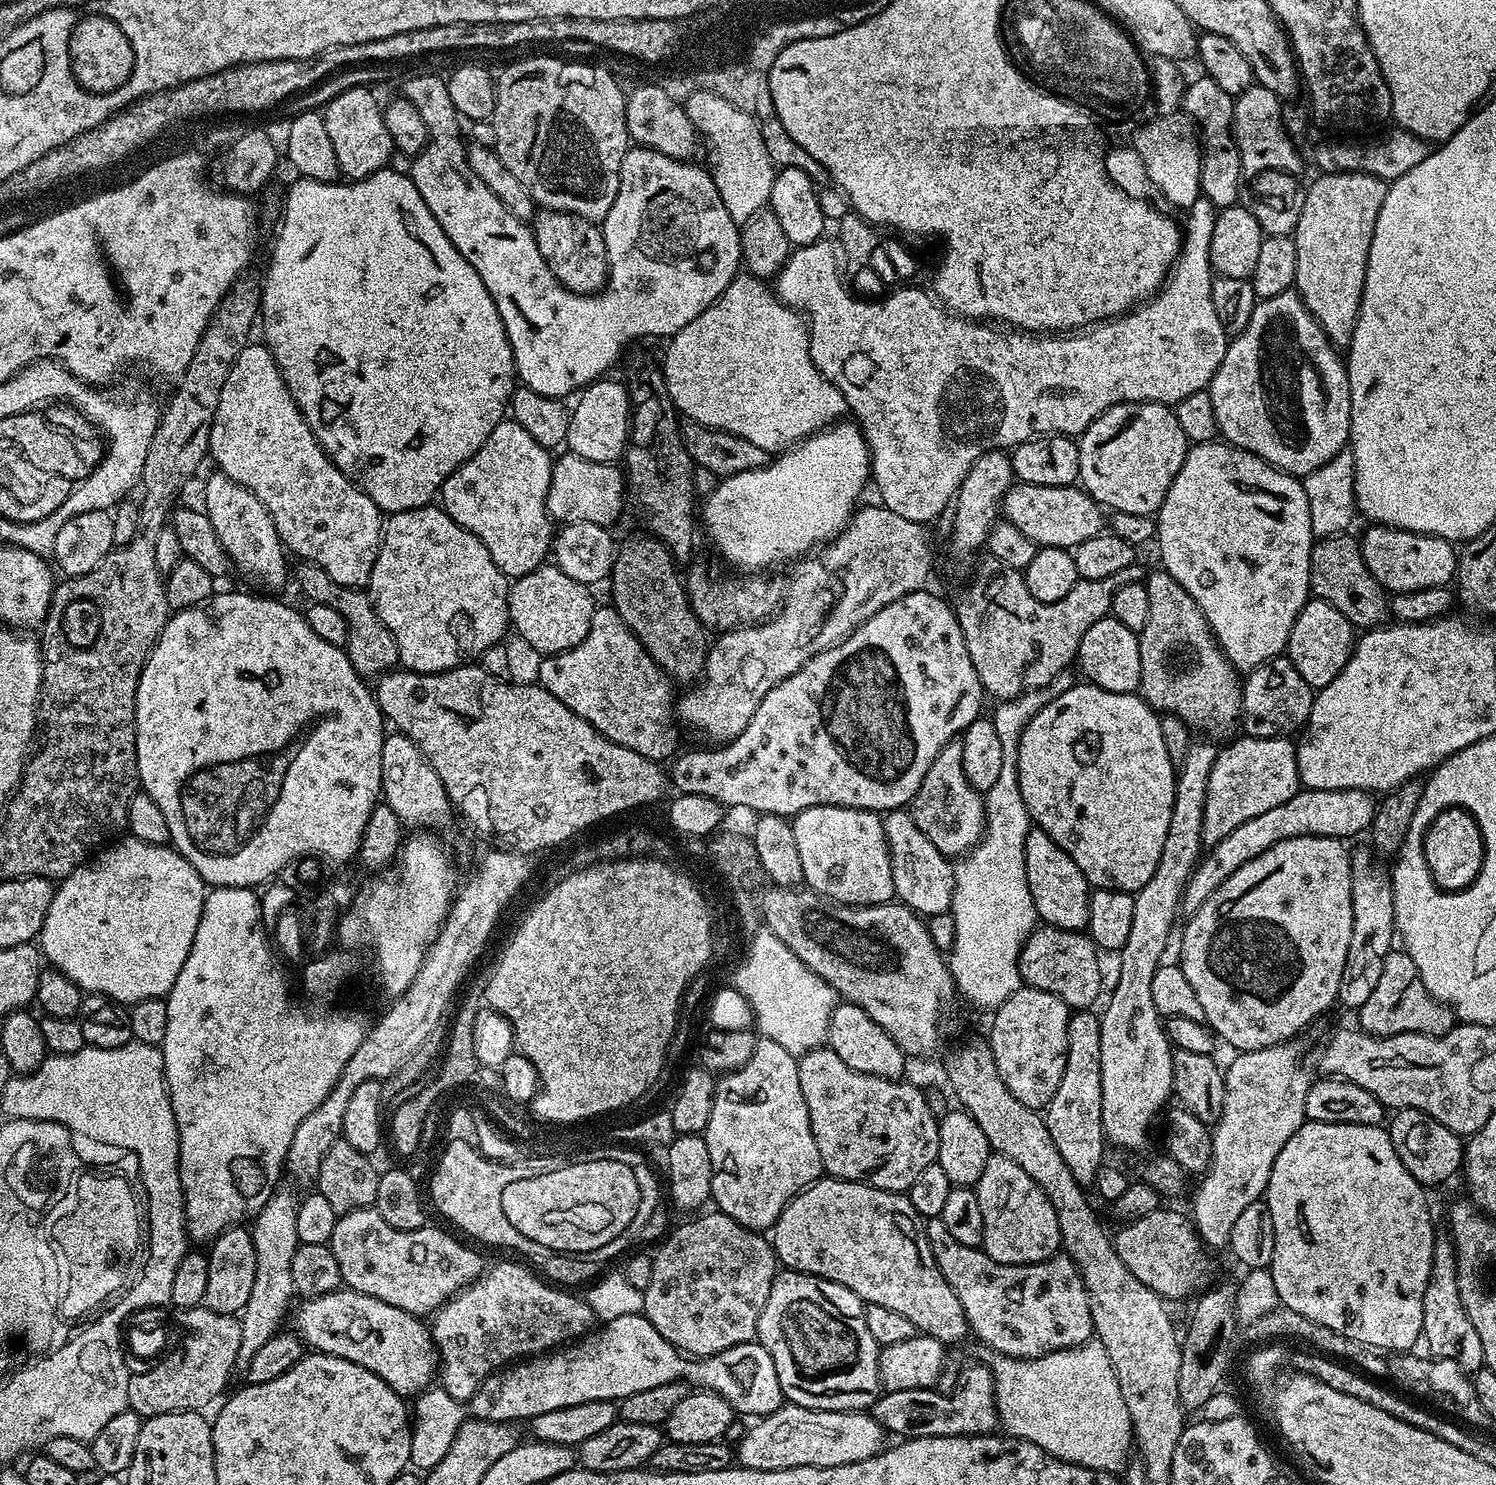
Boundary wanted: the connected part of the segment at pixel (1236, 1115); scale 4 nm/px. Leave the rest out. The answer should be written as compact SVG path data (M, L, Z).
M1299 1039L1290 1040L1287 1044L1275 1044L1269 1048L1262 1050L1250 1050L1249 1052L1236 1052L1233 1055L1232 1065L1223 1069L1224 1074L1224 1105L1222 1106L1222 1114L1220 1119L1214 1125L1212 1132L1213 1154L1212 1164L1209 1165L1208 1171L1205 1172L1200 1181L1200 1189L1196 1192L1196 1197L1192 1200L1192 1212L1190 1211L1190 1219L1196 1225L1196 1234L1201 1241L1209 1249L1224 1248L1230 1238L1230 1230L1234 1230L1234 1221L1242 1215L1242 1210L1246 1210L1246 1206L1250 1206L1256 1200L1261 1199L1268 1191L1268 1183L1270 1182L1270 1170L1274 1170L1274 1158L1278 1158L1278 1154L1282 1154L1282 1146L1286 1146L1286 1142L1290 1142L1290 1138L1295 1134L1303 1124L1306 1123L1304 1111L1306 1110L1306 1094L1308 1093L1308 1085L1310 1083L1310 1075L1303 1068L1304 1064L1304 1048L1300 1045Z

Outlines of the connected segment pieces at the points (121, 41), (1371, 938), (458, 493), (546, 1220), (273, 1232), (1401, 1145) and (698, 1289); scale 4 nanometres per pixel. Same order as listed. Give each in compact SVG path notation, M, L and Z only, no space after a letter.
M107 14L81 15L77 19L70 34L68 57L72 63L74 78L89 92L112 92L122 86L134 70L134 50L130 46L128 35Z
M1360 848L1357 852L1351 853L1352 861L1352 913L1354 914L1354 926L1350 934L1350 946L1348 947L1348 957L1346 966L1342 970L1342 982L1340 983L1339 1003L1345 1004L1352 1010L1358 1010L1366 998L1370 998L1370 993L1374 991L1374 985L1378 982L1378 974L1382 974L1384 958L1394 948L1394 906L1392 905L1392 885L1380 876L1376 876L1376 864L1372 861L1373 853Z
M505 418L482 442L478 454L471 456L450 478L446 478L442 489L442 507L445 512L458 522L470 534L474 534L490 550L490 558L509 578L525 576L541 567L549 559L554 548L554 521L548 514L548 491L550 490L550 474L553 457L549 449L543 448L516 421Z
M590 1161L552 1172L541 1171L537 1176L527 1174L521 1180L512 1183L512 1187L504 1192L504 1209L507 1209L512 1224L520 1233L526 1234L526 1238L550 1250L559 1252L596 1250L596 1244L604 1244L608 1236L616 1236L616 1232L620 1232L620 1228L628 1224L628 1216L632 1216L632 1208L636 1208L636 1183L632 1180L632 1172L628 1172L628 1168L620 1168L620 1164L600 1164L598 1161Z
M285 1186L277 1187L271 1198L262 1206L255 1220L251 1221L250 1231L254 1250L256 1251L256 1269L254 1270L254 1290L250 1290L250 1302L246 1302L242 1315L239 1317L242 1338L238 1346L238 1358L235 1371L247 1373L250 1358L258 1354L270 1338L281 1331L284 1315L293 1307L292 1300L296 1296L294 1274L290 1274L290 1266L294 1262L296 1249L301 1242L296 1229L296 1207L298 1196Z
M1401 1108L1393 1116L1396 1117L1392 1124L1387 1125L1388 1137L1390 1142L1394 1142L1398 1158L1402 1158L1402 1166L1406 1166L1406 1170L1414 1174L1419 1184L1444 1184L1455 1172L1457 1175L1461 1171L1465 1149L1461 1137L1417 1108Z
M705 1211L703 1214L700 1214L705 1214L705 1216L700 1216L697 1220L688 1220L681 1228L674 1229L673 1227L667 1233L666 1239L660 1245L665 1244L657 1252L654 1252L652 1256L650 1286L642 1289L644 1293L644 1309L642 1315L652 1323L654 1330L658 1330L658 1334L662 1334L662 1338L666 1338L666 1342L670 1342L681 1354L689 1358L713 1356L722 1350L730 1350L730 1346L738 1346L739 1344L755 1341L756 1327L758 1326L758 1318L762 1314L762 1306L766 1306L766 1298L770 1298L770 1286L774 1282L774 1278L778 1275L776 1250L772 1247L772 1241L767 1235L742 1226L738 1222L734 1222L734 1218L730 1218L722 1211L711 1211Z

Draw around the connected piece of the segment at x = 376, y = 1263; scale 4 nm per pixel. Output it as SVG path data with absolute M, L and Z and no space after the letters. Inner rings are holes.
M370 1207L355 1208L352 1212L343 1213L334 1226L330 1247L334 1258L338 1260L341 1281L351 1291L373 1296L390 1306L398 1306L398 1310L406 1310L411 1316L424 1318L443 1306L451 1296L461 1292L467 1284L472 1284L479 1276L483 1276L486 1271L483 1258L474 1249L467 1248L463 1239L460 1240L455 1240L450 1233L431 1226L409 1232L391 1228L375 1207Z

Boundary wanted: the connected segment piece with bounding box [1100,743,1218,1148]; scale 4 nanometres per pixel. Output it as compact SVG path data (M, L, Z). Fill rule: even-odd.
M1196 744L1189 747L1184 756L1184 763L1179 765L1176 781L1176 801L1170 814L1170 830L1166 830L1166 846L1162 846L1162 858L1158 858L1158 866L1146 882L1134 893L1134 919L1130 925L1130 934L1126 938L1126 946L1118 953L1120 973L1116 976L1116 985L1112 988L1112 997L1108 1000L1104 1012L1100 1016L1100 1069L1102 1070L1102 1126L1109 1145L1117 1144L1120 1148L1140 1148L1148 1140L1148 1131L1160 1111L1165 1111L1164 1103L1174 1096L1172 1079L1173 1045L1168 1039L1165 1021L1160 1011L1154 1006L1152 997L1152 979L1156 969L1165 959L1164 951L1168 948L1168 935L1172 932L1172 923L1176 920L1176 908L1181 907L1184 888L1192 877L1198 861L1202 856L1204 831L1202 818L1206 810L1206 786L1210 782L1210 770L1216 761L1217 745Z

